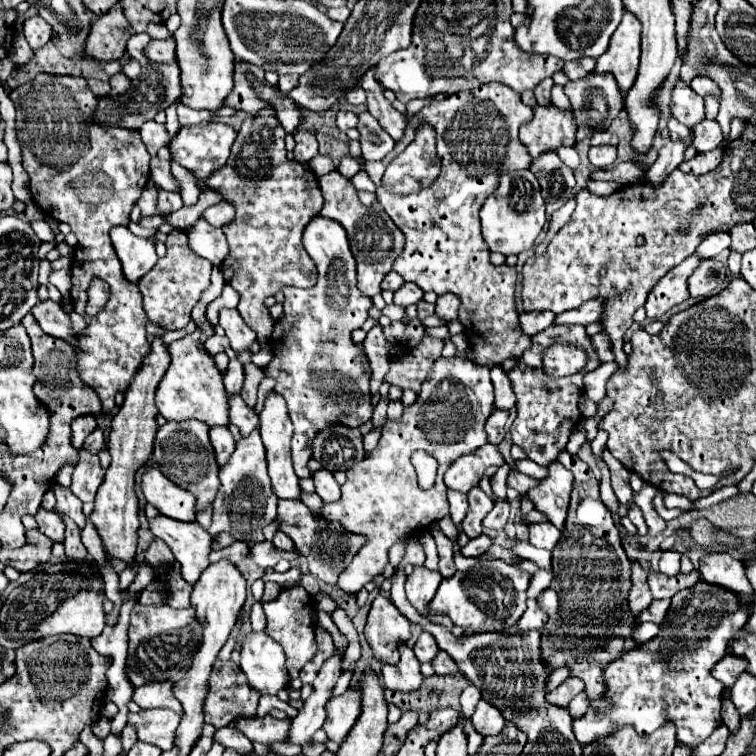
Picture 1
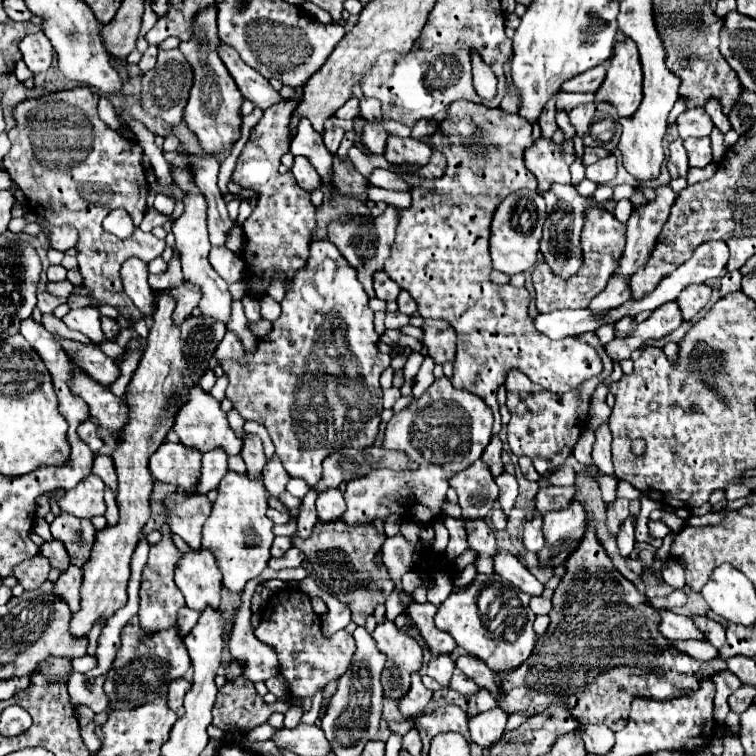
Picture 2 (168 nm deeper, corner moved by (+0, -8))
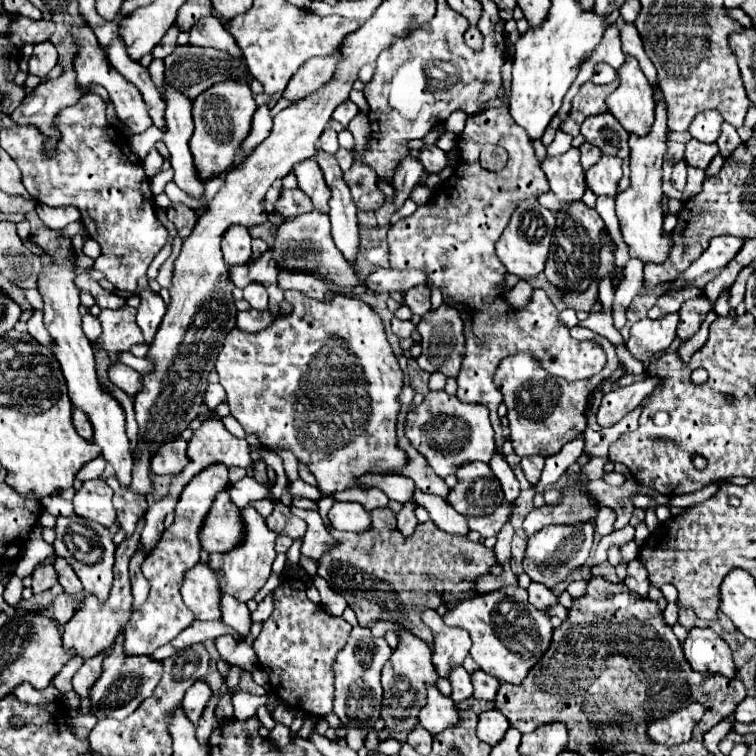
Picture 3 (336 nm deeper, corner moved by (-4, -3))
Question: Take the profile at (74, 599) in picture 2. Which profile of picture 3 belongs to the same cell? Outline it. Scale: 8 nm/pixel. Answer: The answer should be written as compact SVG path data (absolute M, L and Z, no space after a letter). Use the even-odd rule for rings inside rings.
M65 593L55 597L55 601L53 601L53 621L57 621L59 627L63 627L73 617L73 613L75 613L75 609L73 609L71 597L65 597Z

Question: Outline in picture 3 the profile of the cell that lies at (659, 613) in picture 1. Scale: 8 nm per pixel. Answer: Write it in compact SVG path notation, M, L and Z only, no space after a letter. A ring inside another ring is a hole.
M691 629L683 651L685 659L697 673L723 677L735 677L737 673L729 645L711 629Z

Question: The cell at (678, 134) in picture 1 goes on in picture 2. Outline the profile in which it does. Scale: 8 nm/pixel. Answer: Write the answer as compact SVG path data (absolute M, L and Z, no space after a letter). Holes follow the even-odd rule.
M677 138L669 144L669 160L667 160L667 168L669 168L669 174L671 178L675 176L685 176L687 174L687 158L685 158L685 146L683 146L683 140Z

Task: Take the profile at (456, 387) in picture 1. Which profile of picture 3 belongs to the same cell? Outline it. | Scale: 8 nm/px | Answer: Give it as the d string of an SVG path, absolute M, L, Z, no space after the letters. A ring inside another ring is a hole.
M445 391L429 393L421 405L413 405L407 411L405 435L439 477L447 477L471 461L489 463L495 453L495 433L489 421L489 409L485 409L485 405L461 403Z

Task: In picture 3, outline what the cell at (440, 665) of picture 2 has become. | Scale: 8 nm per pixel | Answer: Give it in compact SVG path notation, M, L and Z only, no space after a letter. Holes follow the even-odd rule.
M455 667L449 675L449 681L453 685L453 693L451 693L451 699L455 703L461 703L465 699L469 699L473 695L473 685L471 685L471 677L469 673L463 669L463 667Z

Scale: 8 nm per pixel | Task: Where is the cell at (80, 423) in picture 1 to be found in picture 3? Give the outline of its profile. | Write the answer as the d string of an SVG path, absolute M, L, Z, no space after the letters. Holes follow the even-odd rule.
M73 409L73 427L83 439L93 441L93 427L91 427L89 419L85 417L85 413L81 413L81 409Z

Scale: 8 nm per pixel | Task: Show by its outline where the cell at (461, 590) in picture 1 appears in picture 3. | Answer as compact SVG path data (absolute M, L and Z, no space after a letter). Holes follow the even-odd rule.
M501 591L461 601L445 613L443 621L451 627L461 627L471 635L471 657L481 671L513 685L521 685L529 675L529 669L533 669L533 665L543 657L553 635L553 625L547 615L539 613L533 605L523 607L515 603Z

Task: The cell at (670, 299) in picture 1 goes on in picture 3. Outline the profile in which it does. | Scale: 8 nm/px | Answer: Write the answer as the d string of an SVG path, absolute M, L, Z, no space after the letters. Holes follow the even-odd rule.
M671 313L661 319L641 319L639 325L631 327L631 339L627 347L639 361L649 361L657 353L663 353L675 339L679 315Z

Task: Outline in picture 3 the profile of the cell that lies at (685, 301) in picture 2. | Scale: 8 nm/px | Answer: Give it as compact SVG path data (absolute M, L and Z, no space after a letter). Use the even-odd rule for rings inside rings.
M697 297L697 299L685 301L685 305L681 305L681 309L679 309L681 321L677 325L677 337L681 341L687 341L689 337L693 337L699 331L701 323L709 311L711 311L711 303L707 301L707 297Z

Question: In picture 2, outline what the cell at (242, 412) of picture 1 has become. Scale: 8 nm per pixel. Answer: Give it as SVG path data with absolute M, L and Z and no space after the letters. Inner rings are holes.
M245 432L243 434L243 450L241 450L241 456L247 464L247 470L249 470L249 476L255 478L255 476L261 476L261 470L267 462L265 454L263 454L263 442L257 434L251 434L251 432Z

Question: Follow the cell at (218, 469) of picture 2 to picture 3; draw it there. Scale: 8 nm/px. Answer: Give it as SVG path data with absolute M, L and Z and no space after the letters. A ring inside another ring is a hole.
M211 465L211 469L205 469L197 477L193 477L193 481L181 493L181 499L175 507L175 523L169 529L165 529L155 549L151 549L151 553L141 563L141 571L149 581L151 589L147 601L133 611L125 627L125 655L151 655L157 647L173 641L183 629L187 629L193 623L195 617L183 603L179 589L183 585L185 571L199 563L201 521L205 521L213 505L213 497L217 497L219 491L227 489L227 485L227 467Z

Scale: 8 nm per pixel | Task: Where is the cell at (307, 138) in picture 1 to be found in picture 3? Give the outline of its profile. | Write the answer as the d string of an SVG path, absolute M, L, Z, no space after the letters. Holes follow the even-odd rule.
M313 159L303 161L301 165L297 165L297 169L293 169L293 173L299 181L299 189L305 191L305 195L311 199L313 209L319 211L319 213L327 213L329 211L331 191L325 183L323 171L317 165L317 161L313 161Z

